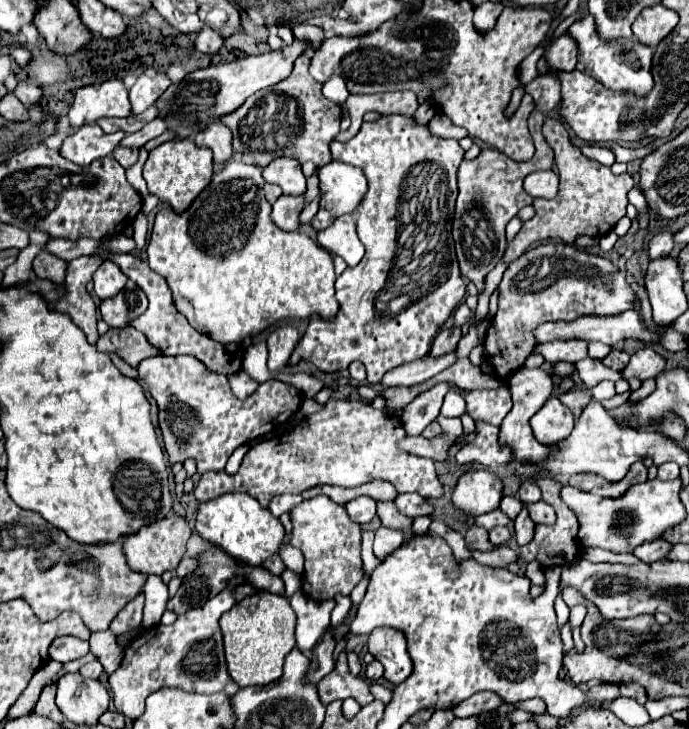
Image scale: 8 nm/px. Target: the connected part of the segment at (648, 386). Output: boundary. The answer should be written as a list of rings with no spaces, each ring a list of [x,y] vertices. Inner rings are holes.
[[[649,378],[649,380],[645,380],[645,382],[641,384],[639,390],[631,392],[631,400],[641,400],[641,398],[649,396],[653,390],[655,390],[655,378]]]

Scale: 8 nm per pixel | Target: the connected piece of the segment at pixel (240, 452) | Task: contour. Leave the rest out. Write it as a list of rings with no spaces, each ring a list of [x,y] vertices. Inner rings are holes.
[[[243,444],[243,446],[239,446],[239,448],[231,454],[231,458],[229,458],[227,466],[225,466],[225,472],[227,472],[227,474],[235,474],[235,472],[239,470],[241,460],[243,460],[243,456],[245,456],[247,450],[249,450],[249,444]]]

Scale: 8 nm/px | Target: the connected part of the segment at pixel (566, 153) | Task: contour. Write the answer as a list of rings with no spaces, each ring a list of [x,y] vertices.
[[[547,118],[543,124],[543,136],[549,142],[549,146],[555,150],[555,164],[559,172],[559,192],[553,200],[535,198],[533,208],[535,216],[527,222],[523,222],[523,228],[519,234],[507,244],[507,250],[501,258],[501,262],[511,264],[517,260],[523,252],[529,250],[533,242],[541,240],[561,240],[567,244],[573,244],[573,240],[579,234],[587,236],[603,236],[617,224],[621,216],[625,216],[627,206],[627,190],[631,186],[631,178],[627,176],[619,180],[619,176],[611,174],[611,170],[591,158],[583,155],[583,152],[569,140],[569,132],[565,124],[559,118]]]

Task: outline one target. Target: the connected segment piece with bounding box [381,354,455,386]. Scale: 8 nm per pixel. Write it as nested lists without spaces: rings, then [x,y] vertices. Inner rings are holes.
[[[447,354],[441,358],[425,356],[411,364],[393,368],[391,372],[387,372],[387,376],[383,376],[381,384],[385,384],[385,386],[415,386],[415,384],[421,384],[421,382],[433,378],[435,374],[449,368],[451,364],[455,364],[455,354]]]

